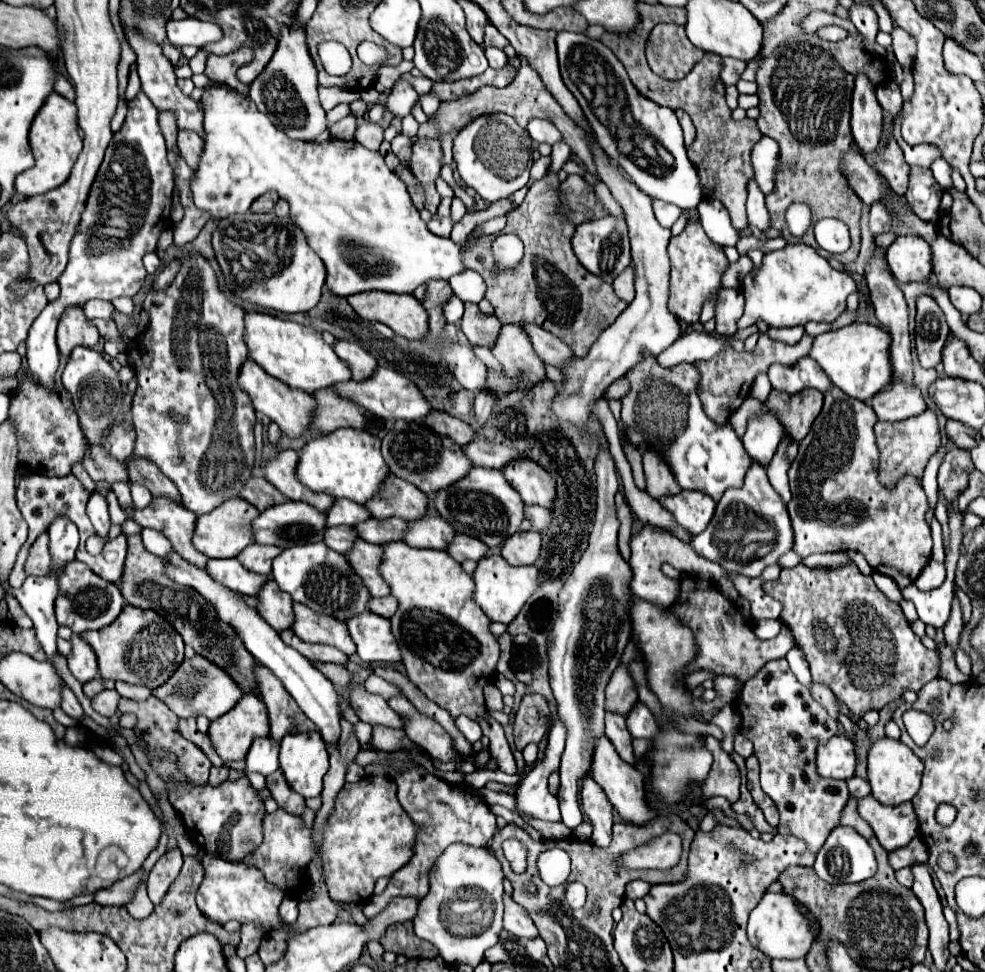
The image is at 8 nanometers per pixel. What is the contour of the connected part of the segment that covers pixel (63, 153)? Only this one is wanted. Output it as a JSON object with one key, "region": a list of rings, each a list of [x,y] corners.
{"region":[[[50,93],[50,97],[42,105],[42,109],[38,111],[38,115],[30,127],[30,147],[32,147],[36,165],[16,177],[18,193],[22,193],[26,197],[42,195],[50,189],[60,187],[68,179],[72,165],[76,163],[76,157],[82,151],[82,139],[78,135],[78,115],[76,113],[78,113],[78,109],[74,103],[70,103],[68,99],[64,99],[58,93]]]}

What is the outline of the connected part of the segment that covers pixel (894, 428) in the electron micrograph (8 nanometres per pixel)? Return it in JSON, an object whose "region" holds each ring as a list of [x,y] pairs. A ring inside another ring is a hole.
{"region":[[[926,409],[922,415],[910,417],[904,421],[894,421],[894,423],[878,421],[874,425],[874,433],[876,433],[876,445],[880,449],[878,479],[888,489],[892,489],[898,483],[898,479],[904,475],[914,475],[916,479],[922,479],[928,459],[938,451],[942,443],[938,419],[932,409]]]}

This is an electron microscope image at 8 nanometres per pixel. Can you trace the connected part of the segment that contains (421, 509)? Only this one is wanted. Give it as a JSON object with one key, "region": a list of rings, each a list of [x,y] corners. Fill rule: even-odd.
{"region":[[[389,474],[382,487],[382,491],[366,503],[366,509],[376,519],[400,517],[406,521],[416,521],[426,515],[428,497],[412,483]]]}

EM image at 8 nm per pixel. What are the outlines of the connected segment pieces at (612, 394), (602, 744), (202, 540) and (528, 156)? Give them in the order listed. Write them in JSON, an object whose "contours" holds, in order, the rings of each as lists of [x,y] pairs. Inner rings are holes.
{"contours":[[[[620,377],[620,379],[616,379],[616,381],[606,389],[606,395],[604,395],[604,397],[608,397],[608,399],[620,399],[620,397],[624,397],[628,391],[630,391],[628,381],[626,381],[624,377]]],[[[602,737],[598,741],[598,747],[594,751],[590,773],[592,773],[592,779],[604,789],[604,793],[610,799],[612,807],[620,813],[620,817],[624,821],[628,821],[632,825],[644,825],[644,823],[650,823],[658,815],[654,809],[650,809],[650,805],[646,801],[644,775],[634,765],[626,763],[624,759],[620,759],[620,755],[614,751],[614,747],[610,745],[610,741],[606,737]]],[[[242,497],[228,499],[220,507],[216,507],[212,513],[198,517],[196,521],[196,531],[194,531],[194,547],[208,555],[210,559],[232,559],[236,557],[246,545],[252,545],[254,539],[254,529],[250,523],[260,515],[256,507],[246,503]]],[[[494,113],[470,121],[454,137],[454,161],[462,181],[472,187],[484,201],[498,201],[510,197],[526,187],[532,167],[532,139],[508,115]]]]}

